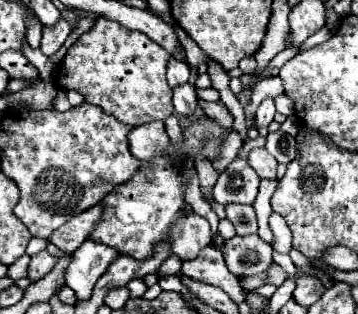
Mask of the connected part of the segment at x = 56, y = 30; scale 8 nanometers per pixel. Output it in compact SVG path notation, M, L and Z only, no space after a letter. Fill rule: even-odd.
M63 16L59 18L59 24L53 24L53 26L43 26L43 40L41 40L41 52L45 56L51 56L55 54L65 38L69 36L69 32L73 30L73 24L69 20L65 20Z

